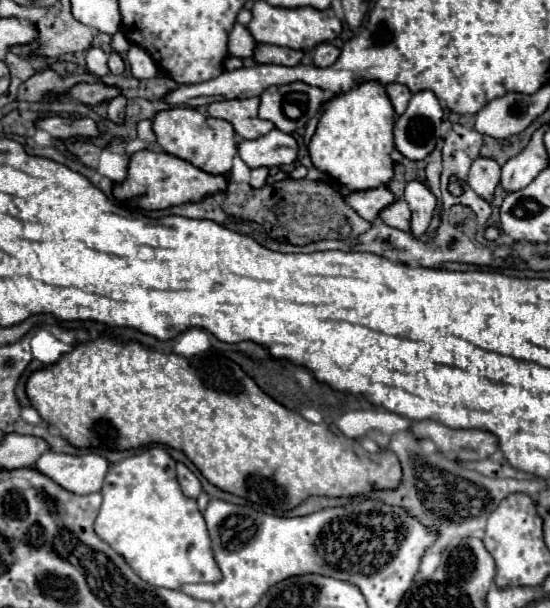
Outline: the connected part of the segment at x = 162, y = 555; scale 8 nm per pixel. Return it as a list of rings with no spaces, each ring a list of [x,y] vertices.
[[[152,446],[140,454],[112,464],[100,494],[102,506],[94,522],[94,530],[98,538],[108,542],[108,546],[112,546],[112,550],[116,550],[144,582],[170,590],[176,590],[182,584],[220,582],[220,568],[216,566],[212,554],[212,540],[208,538],[204,514],[198,510],[196,500],[184,496],[180,490],[176,480],[176,462],[164,448]]]

